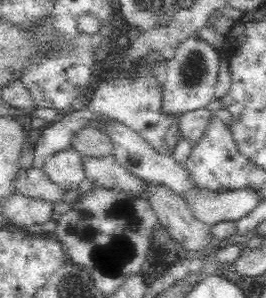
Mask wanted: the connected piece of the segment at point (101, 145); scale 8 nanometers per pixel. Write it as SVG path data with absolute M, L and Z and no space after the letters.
M85 125L73 134L70 148L85 157L107 157L107 155L113 155L111 140L101 130L91 125Z

